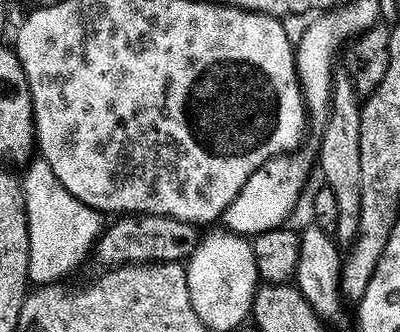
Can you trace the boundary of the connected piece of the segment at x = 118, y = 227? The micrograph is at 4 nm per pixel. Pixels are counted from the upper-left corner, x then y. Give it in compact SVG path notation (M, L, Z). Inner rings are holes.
M123 214L109 226L102 229L102 235L95 241L93 256L103 266L121 264L178 264L186 262L199 244L201 232L198 227L184 220L168 216L145 216Z

